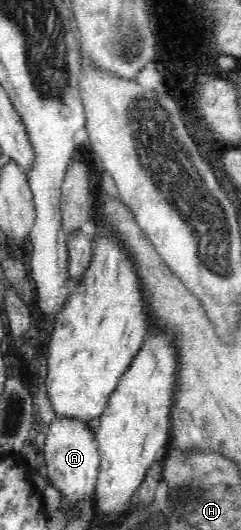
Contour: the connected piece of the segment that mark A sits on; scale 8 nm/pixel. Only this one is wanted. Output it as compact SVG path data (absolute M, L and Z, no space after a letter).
M58 414L46 429L44 441L44 461L47 475L52 484L74 507L88 495L94 495L100 469L100 450L97 434L90 429L88 422L80 416L60 416Z

